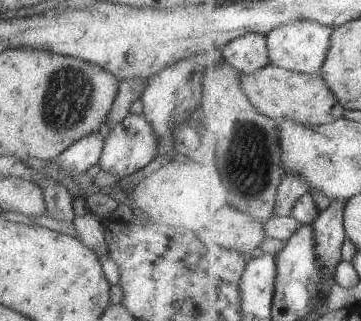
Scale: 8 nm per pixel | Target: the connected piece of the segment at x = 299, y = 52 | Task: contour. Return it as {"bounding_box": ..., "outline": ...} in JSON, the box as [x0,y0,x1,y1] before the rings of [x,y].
{"bounding_box":[267,20,333,74],"outline":[[[298,20],[267,35],[271,63],[302,74],[321,74],[328,58],[333,29],[312,20]]]}

